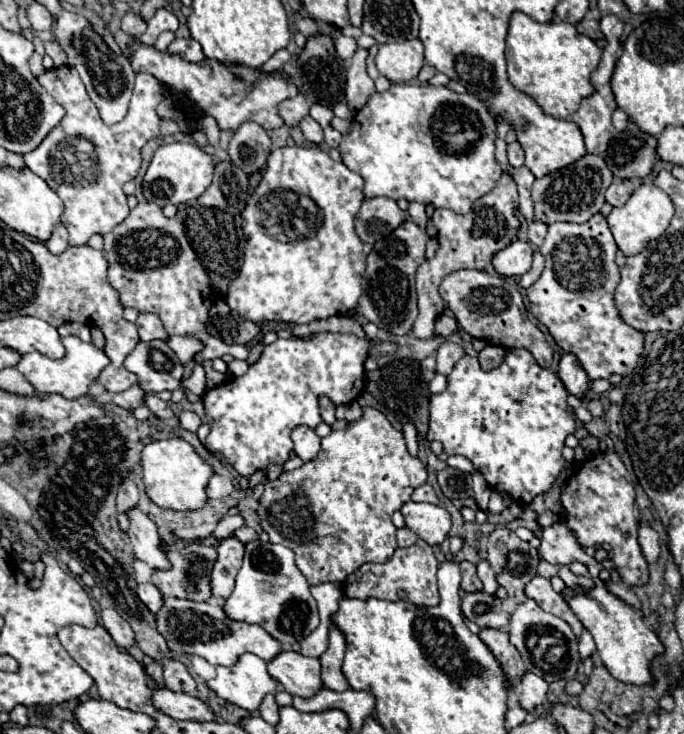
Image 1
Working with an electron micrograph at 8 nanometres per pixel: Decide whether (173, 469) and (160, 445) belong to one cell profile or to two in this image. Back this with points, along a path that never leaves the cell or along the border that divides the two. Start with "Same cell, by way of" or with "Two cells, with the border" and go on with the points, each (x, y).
Same cell, by way of (171, 455)

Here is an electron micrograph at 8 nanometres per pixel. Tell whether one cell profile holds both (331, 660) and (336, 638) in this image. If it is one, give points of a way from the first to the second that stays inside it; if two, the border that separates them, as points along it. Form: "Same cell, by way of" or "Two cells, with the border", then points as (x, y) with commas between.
Same cell, by way of (332, 649)

